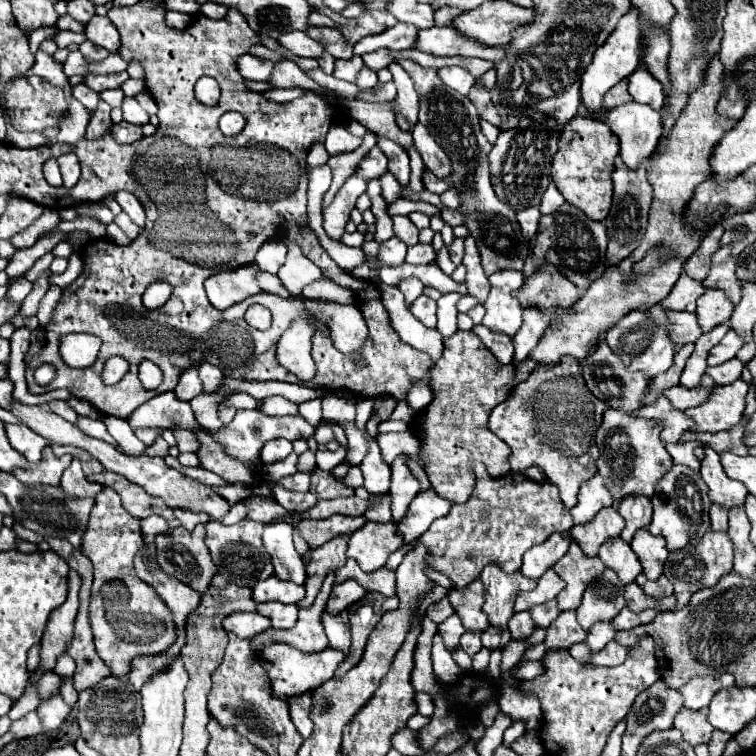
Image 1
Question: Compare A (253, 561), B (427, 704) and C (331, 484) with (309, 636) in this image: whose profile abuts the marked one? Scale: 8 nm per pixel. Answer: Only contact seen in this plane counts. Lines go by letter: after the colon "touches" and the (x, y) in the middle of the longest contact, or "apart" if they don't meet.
A: apart
B: apart
C: apart

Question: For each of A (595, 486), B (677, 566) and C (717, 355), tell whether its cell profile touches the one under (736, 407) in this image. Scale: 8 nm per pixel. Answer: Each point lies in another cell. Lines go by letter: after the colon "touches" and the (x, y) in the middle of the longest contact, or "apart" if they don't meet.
A: apart
B: apart
C: apart

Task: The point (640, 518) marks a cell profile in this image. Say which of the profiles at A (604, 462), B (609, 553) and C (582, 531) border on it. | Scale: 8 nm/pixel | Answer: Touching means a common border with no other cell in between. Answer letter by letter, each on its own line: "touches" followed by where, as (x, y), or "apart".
A: touches (634, 493)
B: touches (624, 539)
C: touches (623, 519)

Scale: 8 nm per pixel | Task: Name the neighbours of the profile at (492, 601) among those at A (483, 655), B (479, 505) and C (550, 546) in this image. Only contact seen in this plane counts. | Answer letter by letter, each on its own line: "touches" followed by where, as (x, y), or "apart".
A: apart
B: touches (500, 566)
C: touches (527, 576)

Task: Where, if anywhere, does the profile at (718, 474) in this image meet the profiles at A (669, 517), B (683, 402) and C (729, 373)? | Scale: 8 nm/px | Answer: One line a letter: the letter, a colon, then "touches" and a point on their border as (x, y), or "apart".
A: touches (707, 486)
B: apart
C: apart

